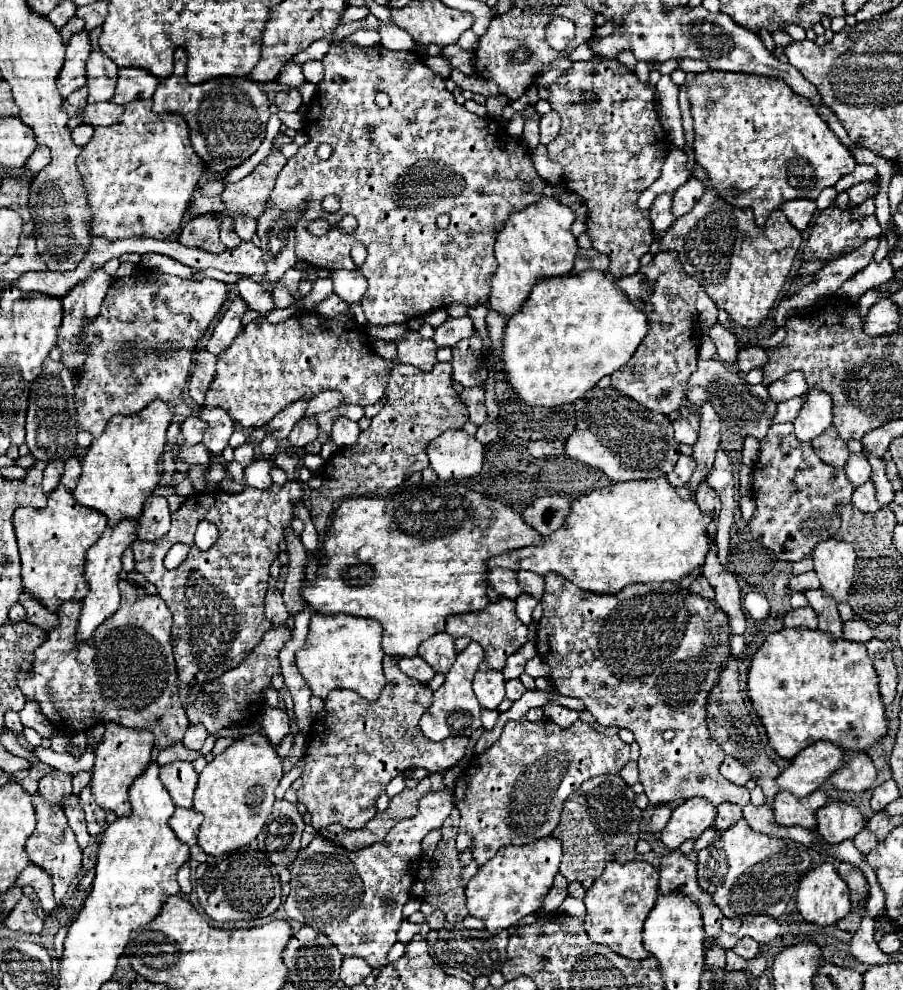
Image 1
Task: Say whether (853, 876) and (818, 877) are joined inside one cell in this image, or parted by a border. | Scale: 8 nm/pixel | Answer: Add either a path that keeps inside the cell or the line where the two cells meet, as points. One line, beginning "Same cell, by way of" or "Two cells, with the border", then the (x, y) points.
Two cells, with the border (836, 866), (838, 870), (838, 875), (840, 875), (840, 877), (844, 879), (844, 881), (848, 884), (848, 887), (850, 888), (850, 899), (854, 911)

